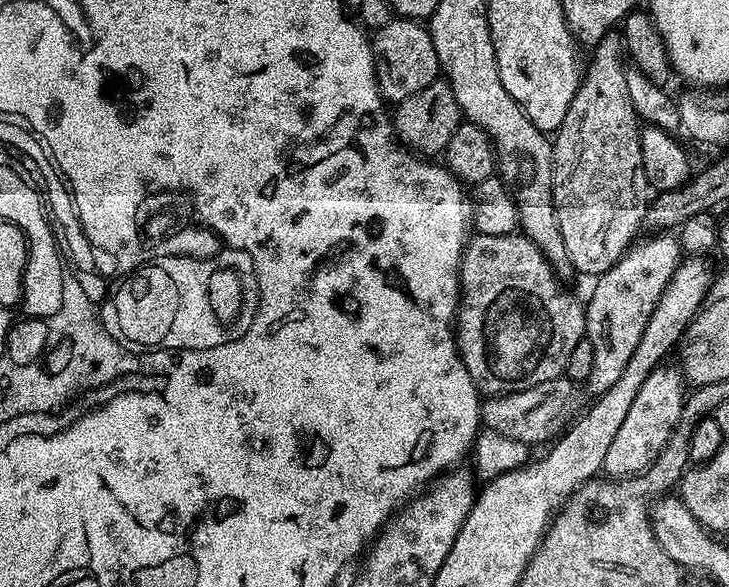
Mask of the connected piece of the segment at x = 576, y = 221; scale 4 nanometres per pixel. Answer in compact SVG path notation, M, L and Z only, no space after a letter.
M609 34L601 38L591 49L592 61L587 61L586 71L583 73L580 88L574 96L574 102L570 102L570 110L566 110L566 118L562 126L556 129L552 140L552 205L558 218L558 230L562 230L562 242L566 242L566 254L570 254L570 262L577 273L585 272L591 278L598 278L606 270L610 270L621 260L625 252L637 239L636 231L648 218L650 207L650 181L646 170L642 166L642 146L640 145L640 134L642 121L636 115L634 106L630 102L630 90L626 86L626 49L623 39L619 35Z

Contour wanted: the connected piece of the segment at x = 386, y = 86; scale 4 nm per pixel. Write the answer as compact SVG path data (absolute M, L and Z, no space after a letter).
M394 18L386 26L375 29L370 43L376 63L376 81L385 101L399 102L410 98L410 94L426 90L426 86L441 75L442 65L434 50L432 36L421 21Z

